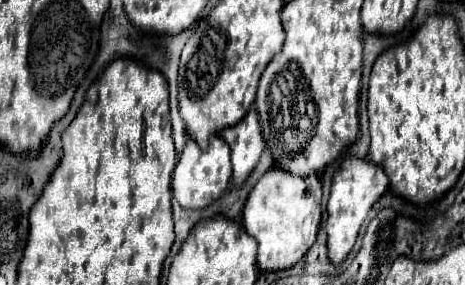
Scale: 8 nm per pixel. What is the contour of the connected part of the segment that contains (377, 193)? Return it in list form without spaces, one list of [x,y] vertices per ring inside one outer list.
[[[346,158],[342,166],[336,170],[332,178],[332,188],[330,188],[330,200],[328,200],[328,254],[334,264],[340,264],[348,252],[352,250],[356,236],[360,232],[360,226],[372,208],[372,204],[388,190],[388,176],[384,174],[382,166],[376,166],[374,162],[366,158]]]

